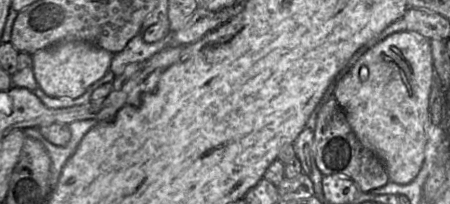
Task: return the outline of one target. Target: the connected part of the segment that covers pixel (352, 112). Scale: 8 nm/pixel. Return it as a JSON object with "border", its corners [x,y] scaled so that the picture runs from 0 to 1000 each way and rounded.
{"border":[[[878,157],[820,235],[751,397],[742,480],[760,525],[771,593],[802,706],[856,809],[869,892],[900,907],[929,858],[944,775],[947,588],[964,324],[956,191],[927,157]]]}

